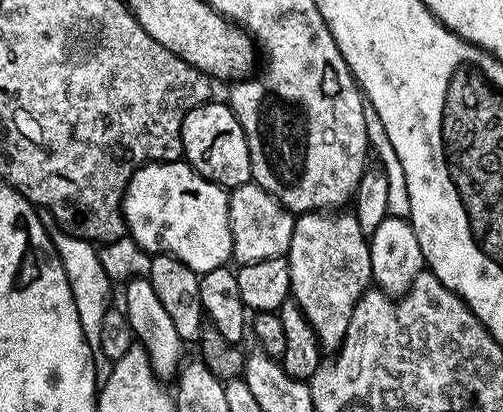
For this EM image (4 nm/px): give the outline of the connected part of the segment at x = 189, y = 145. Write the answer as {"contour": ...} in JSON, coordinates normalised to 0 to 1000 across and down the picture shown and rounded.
{"contour":[[[412,248],[390,257],[368,282],[362,308],[362,367],[368,396],[388,408],[408,437],[419,437],[439,456],[463,461],[481,447],[495,447],[501,437],[501,393],[493,374],[493,335],[469,286],[469,277],[459,267],[455,250],[425,252]]]}

